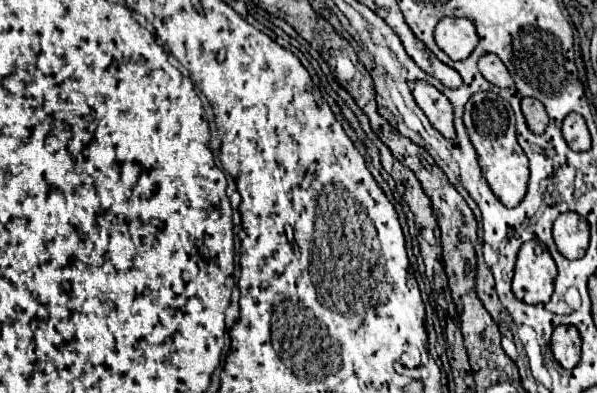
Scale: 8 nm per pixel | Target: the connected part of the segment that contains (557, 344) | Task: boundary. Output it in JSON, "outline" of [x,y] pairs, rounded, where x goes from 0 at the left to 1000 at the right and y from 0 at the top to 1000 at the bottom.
{"outline":[[[931,830],[925,845],[921,891],[941,936],[961,936],[972,916],[972,875],[972,850],[961,830]]]}

